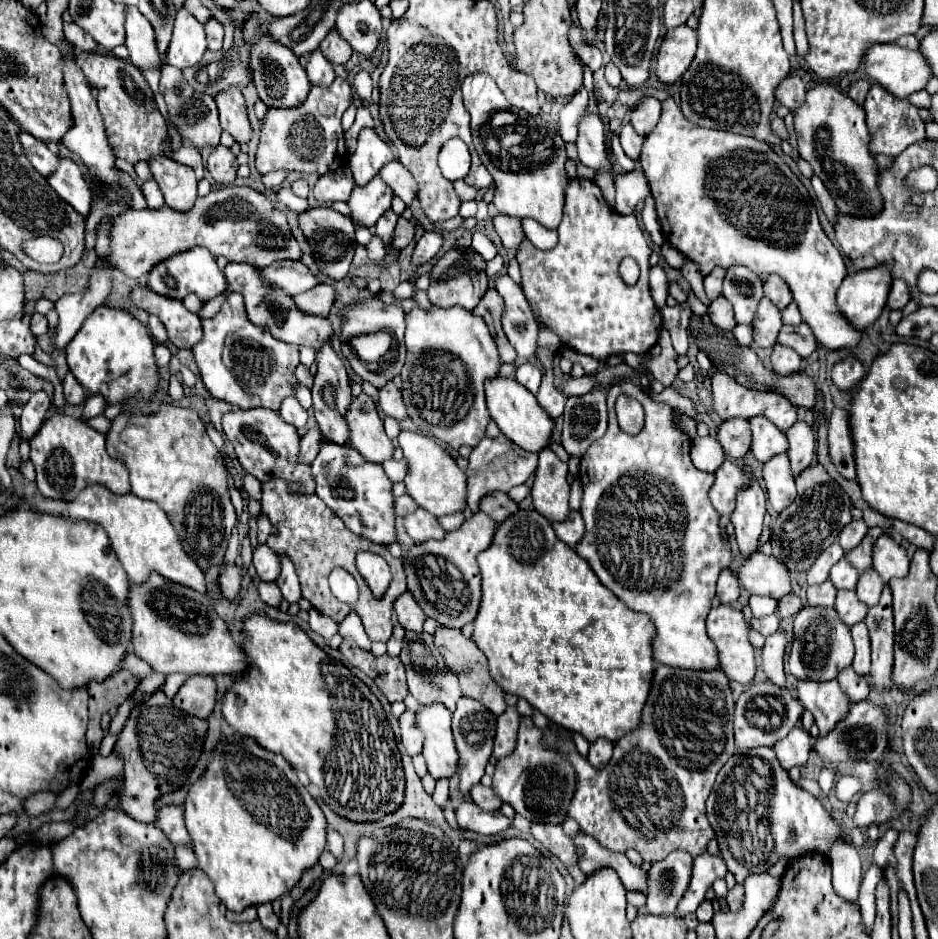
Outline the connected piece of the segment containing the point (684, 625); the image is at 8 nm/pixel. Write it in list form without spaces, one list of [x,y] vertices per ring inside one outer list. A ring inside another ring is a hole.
[[[632,381],[614,383],[608,389],[608,429],[580,457],[580,481],[584,487],[582,517],[586,535],[576,553],[586,559],[600,583],[622,599],[632,611],[646,613],[656,625],[654,659],[668,667],[712,671],[720,669],[720,657],[714,641],[706,633],[706,615],[716,595],[716,579],[730,565],[730,543],[720,535],[720,515],[710,503],[708,491],[714,475],[696,469],[690,461],[692,439],[680,431],[670,405],[652,401]],[[618,395],[630,395],[642,403],[646,423],[638,435],[628,435],[618,427],[614,403]]]

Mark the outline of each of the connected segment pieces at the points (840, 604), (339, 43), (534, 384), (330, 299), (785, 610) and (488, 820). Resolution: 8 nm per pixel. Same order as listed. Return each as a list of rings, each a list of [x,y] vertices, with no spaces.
[[[838,591],[838,597],[836,597],[836,611],[840,615],[840,619],[852,627],[854,623],[858,621],[864,621],[868,609],[866,605],[856,597],[854,591]]]
[[[330,31],[328,35],[326,35],[326,39],[320,43],[320,51],[322,51],[322,55],[330,61],[330,63],[340,63],[340,65],[344,65],[344,63],[348,63],[348,59],[352,57],[352,47],[340,37],[340,33],[338,31]]]
[[[526,361],[516,369],[516,381],[520,385],[524,385],[530,393],[538,393],[540,379],[542,379],[542,369],[536,365],[538,363],[534,363],[534,361]]]
[[[318,285],[306,293],[296,295],[294,299],[298,307],[310,311],[310,315],[328,315],[336,301],[336,289],[334,285]]]
[[[794,593],[778,599],[778,615],[780,615],[782,619],[794,617],[800,609],[802,609],[802,601],[800,601],[800,597],[794,595]]]
[[[464,801],[460,805],[460,809],[456,811],[456,819],[462,829],[470,829],[480,835],[498,835],[512,825],[512,821],[500,811],[484,811],[472,801]]]

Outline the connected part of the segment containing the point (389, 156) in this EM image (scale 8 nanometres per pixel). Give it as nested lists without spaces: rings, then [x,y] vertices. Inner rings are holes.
[[[362,129],[358,137],[358,147],[354,155],[350,157],[350,169],[354,175],[354,183],[358,187],[370,183],[370,179],[390,161],[394,161],[396,155],[392,149],[376,135],[376,131]]]

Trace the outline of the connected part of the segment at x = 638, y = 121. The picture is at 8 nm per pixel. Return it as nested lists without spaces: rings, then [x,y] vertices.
[[[644,97],[640,107],[630,115],[632,127],[642,137],[646,137],[656,127],[658,119],[660,119],[660,101],[654,97]]]

